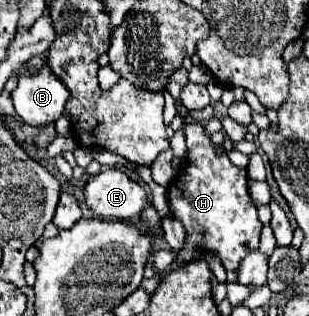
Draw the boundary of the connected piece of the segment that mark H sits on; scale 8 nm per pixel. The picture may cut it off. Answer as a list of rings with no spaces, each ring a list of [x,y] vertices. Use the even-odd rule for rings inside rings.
[[[201,123],[185,125],[185,135],[189,153],[187,167],[169,187],[171,215],[187,229],[185,249],[177,257],[191,261],[201,251],[213,251],[227,271],[237,271],[241,259],[257,249],[263,227],[247,191],[247,171],[235,167],[227,155],[217,155]]]

